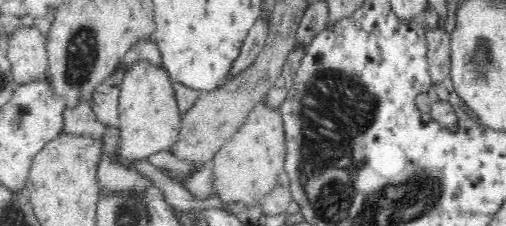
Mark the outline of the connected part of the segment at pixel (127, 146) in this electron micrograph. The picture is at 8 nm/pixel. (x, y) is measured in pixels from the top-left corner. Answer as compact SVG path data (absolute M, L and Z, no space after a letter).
M141 58L129 66L124 66L123 82L121 82L118 99L118 118L115 121L120 130L118 145L121 147L120 154L122 158L144 159L146 156L160 150L171 149L177 142L181 130L181 116L182 113L179 110L175 96L174 83L162 64L155 65L151 61Z

